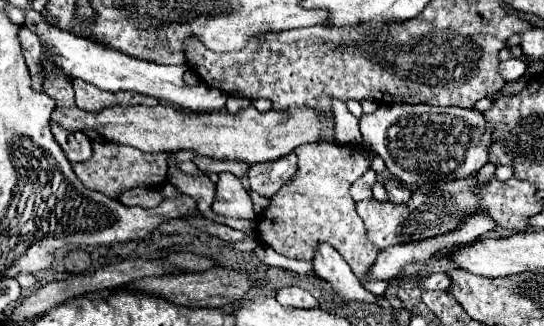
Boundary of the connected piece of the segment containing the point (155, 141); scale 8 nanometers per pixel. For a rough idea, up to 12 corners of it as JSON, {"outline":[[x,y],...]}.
{"outline":[[44,70],[52,122],[142,152],[270,162],[334,140],[310,108],[198,116],[174,106],[80,110]]}

